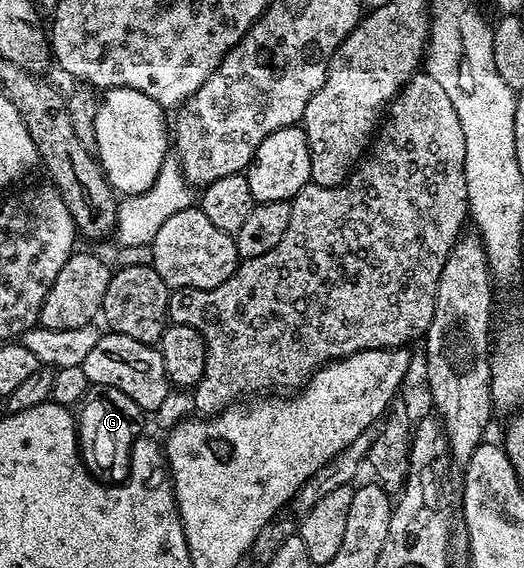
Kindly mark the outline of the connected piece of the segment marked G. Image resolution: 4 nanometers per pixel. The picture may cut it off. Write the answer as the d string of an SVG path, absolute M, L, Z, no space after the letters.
M106 386L90 389L84 399L84 406L85 411L82 412L81 418L79 414L79 446L83 451L87 469L99 482L106 484L120 483L129 473L133 444L142 433L141 418L143 418L143 411L135 404L135 400L123 396L123 392L119 392L115 388L107 388Z

